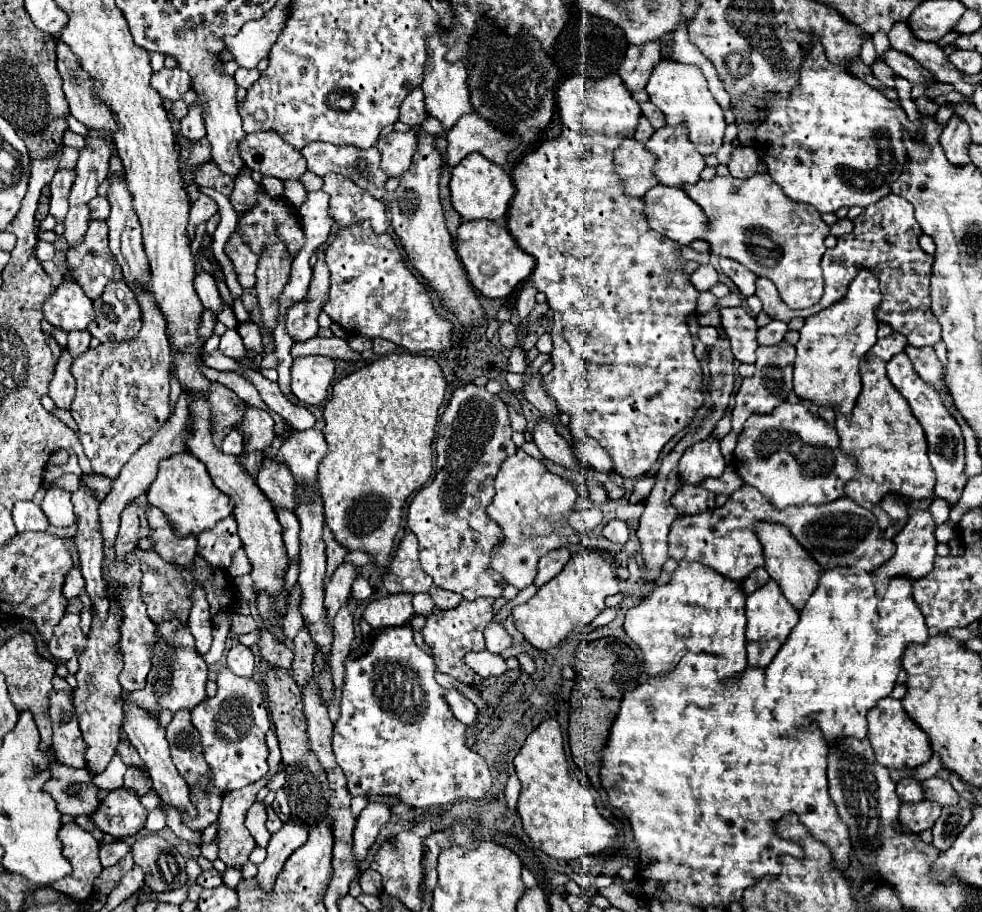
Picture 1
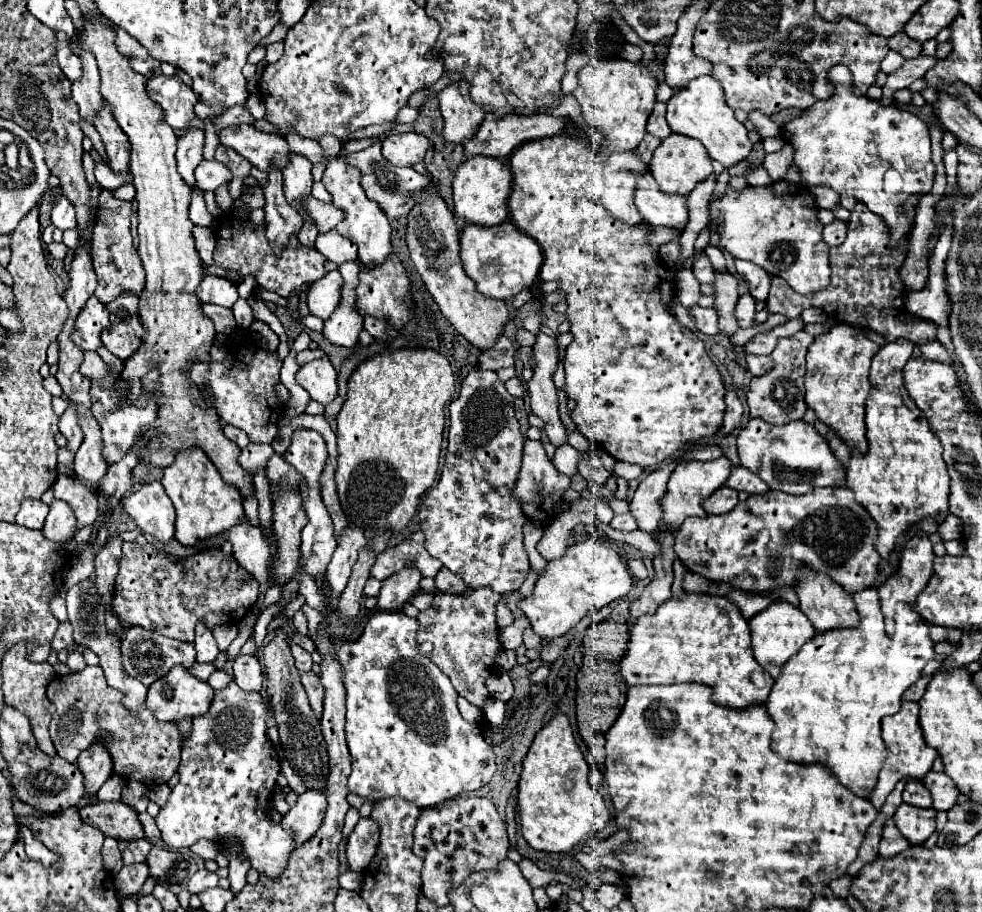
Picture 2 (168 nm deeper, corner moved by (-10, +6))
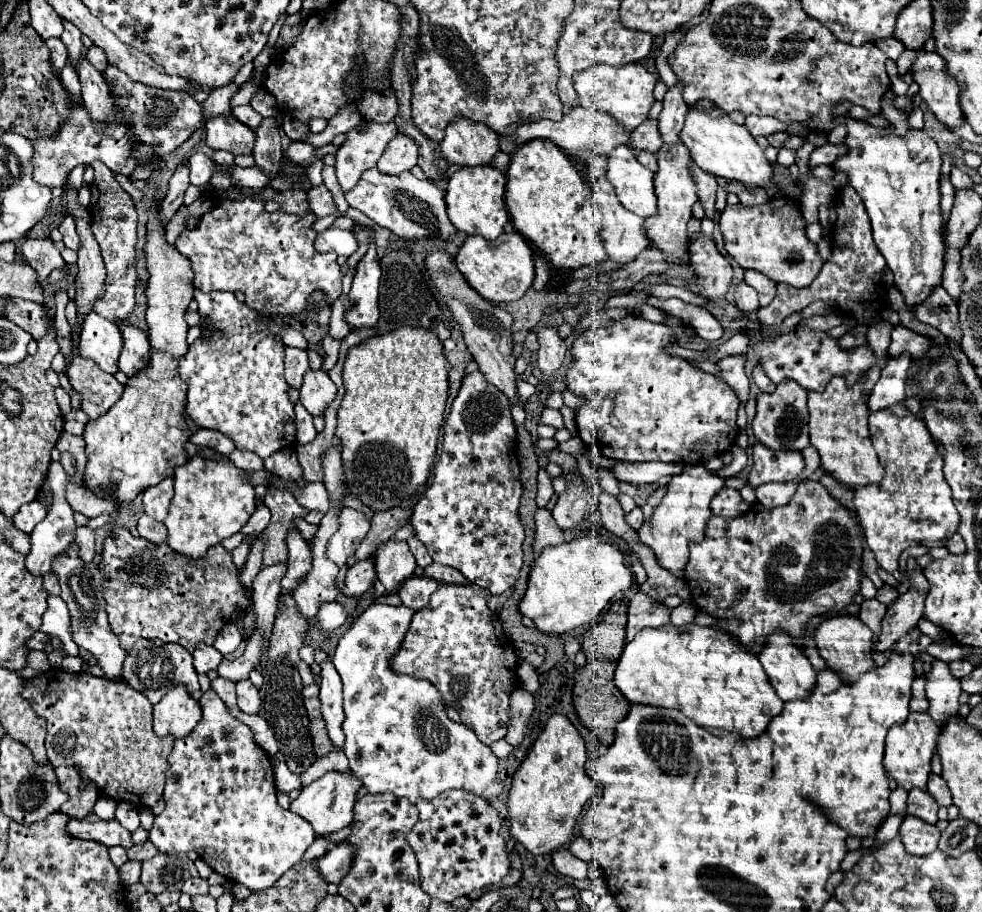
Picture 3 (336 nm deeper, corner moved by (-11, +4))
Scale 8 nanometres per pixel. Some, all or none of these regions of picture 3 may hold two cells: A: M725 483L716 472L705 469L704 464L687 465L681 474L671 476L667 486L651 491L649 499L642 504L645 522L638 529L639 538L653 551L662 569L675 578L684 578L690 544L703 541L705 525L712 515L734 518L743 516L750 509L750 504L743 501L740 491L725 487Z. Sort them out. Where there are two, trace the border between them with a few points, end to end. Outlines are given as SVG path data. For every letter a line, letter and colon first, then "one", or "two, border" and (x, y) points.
A: two, border (724, 486), (711, 498), (709, 506), (712, 514)

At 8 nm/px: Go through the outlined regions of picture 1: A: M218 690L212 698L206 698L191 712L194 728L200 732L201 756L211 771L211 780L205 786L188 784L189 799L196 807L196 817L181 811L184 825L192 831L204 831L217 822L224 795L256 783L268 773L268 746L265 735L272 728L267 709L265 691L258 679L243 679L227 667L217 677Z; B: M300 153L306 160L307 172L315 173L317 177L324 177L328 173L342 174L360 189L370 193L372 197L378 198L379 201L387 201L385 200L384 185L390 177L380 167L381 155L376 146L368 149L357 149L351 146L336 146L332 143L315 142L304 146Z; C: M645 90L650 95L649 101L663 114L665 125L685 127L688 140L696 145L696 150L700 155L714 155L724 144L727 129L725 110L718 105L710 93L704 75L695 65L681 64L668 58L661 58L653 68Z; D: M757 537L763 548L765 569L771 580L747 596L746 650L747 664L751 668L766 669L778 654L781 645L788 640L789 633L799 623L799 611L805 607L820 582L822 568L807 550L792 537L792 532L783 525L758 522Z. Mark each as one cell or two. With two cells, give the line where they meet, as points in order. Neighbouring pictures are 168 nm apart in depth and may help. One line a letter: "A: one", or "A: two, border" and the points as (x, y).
A: one
B: one
C: one
D: two, border (771, 580), (778, 585), (783, 596), (798, 612)

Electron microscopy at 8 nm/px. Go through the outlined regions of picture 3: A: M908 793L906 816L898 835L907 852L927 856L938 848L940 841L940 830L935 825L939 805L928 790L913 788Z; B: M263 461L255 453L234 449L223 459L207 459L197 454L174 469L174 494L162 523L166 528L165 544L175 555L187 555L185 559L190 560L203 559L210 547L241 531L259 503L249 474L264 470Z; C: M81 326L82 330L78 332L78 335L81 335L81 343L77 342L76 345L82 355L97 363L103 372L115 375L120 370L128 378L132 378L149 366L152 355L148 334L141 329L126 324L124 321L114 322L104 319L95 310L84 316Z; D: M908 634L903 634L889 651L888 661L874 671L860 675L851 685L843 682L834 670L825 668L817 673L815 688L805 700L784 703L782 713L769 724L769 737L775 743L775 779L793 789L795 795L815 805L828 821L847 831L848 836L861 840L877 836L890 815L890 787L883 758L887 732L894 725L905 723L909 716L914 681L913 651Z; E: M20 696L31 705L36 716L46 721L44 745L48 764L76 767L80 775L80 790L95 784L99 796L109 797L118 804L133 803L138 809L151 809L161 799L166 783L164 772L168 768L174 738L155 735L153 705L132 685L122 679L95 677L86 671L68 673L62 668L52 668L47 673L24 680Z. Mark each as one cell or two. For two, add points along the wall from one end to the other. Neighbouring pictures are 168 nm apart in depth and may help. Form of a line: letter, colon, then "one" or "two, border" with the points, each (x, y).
A: two, border (906, 816), (915, 816), (934, 825)
B: two, border (228, 456), (234, 464), (249, 473)
C: two, border (118, 322), (117, 326), (123, 342), (117, 360), (117, 366), (120, 369)
D: one
E: one

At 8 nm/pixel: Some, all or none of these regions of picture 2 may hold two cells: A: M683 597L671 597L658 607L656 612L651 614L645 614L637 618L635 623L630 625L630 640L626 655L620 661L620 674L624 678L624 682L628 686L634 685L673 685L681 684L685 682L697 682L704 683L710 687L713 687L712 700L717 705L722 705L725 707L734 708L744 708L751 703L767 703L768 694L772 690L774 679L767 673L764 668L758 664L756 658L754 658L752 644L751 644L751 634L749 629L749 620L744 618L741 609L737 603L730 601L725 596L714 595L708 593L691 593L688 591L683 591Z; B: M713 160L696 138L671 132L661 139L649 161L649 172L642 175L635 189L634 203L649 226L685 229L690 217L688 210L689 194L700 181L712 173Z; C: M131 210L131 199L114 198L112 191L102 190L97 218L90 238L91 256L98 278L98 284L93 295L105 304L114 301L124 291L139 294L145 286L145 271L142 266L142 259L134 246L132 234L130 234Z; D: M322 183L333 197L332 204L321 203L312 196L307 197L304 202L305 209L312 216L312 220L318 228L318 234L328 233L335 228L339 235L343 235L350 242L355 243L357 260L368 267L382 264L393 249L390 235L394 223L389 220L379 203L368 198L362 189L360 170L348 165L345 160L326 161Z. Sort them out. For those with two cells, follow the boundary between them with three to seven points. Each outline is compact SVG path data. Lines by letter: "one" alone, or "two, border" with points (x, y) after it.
A: one
B: two, border (649, 172), (662, 190), (688, 196)
C: one
D: two, border (330, 204), (342, 214), (335, 228)

